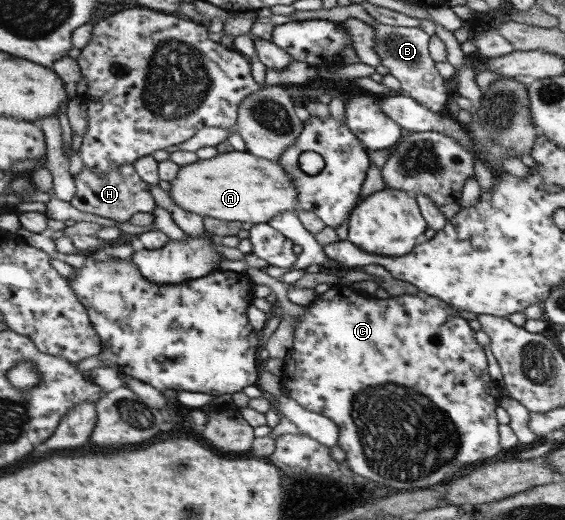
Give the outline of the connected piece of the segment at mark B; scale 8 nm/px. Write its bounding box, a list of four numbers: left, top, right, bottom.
[370,22,449,113]

